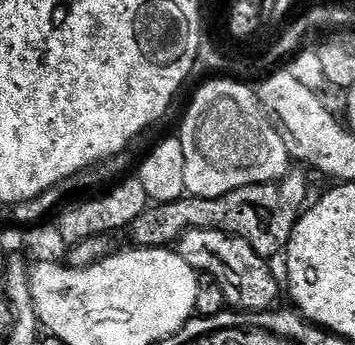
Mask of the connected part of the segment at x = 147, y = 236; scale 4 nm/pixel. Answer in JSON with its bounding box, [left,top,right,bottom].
[132,171,309,257]

